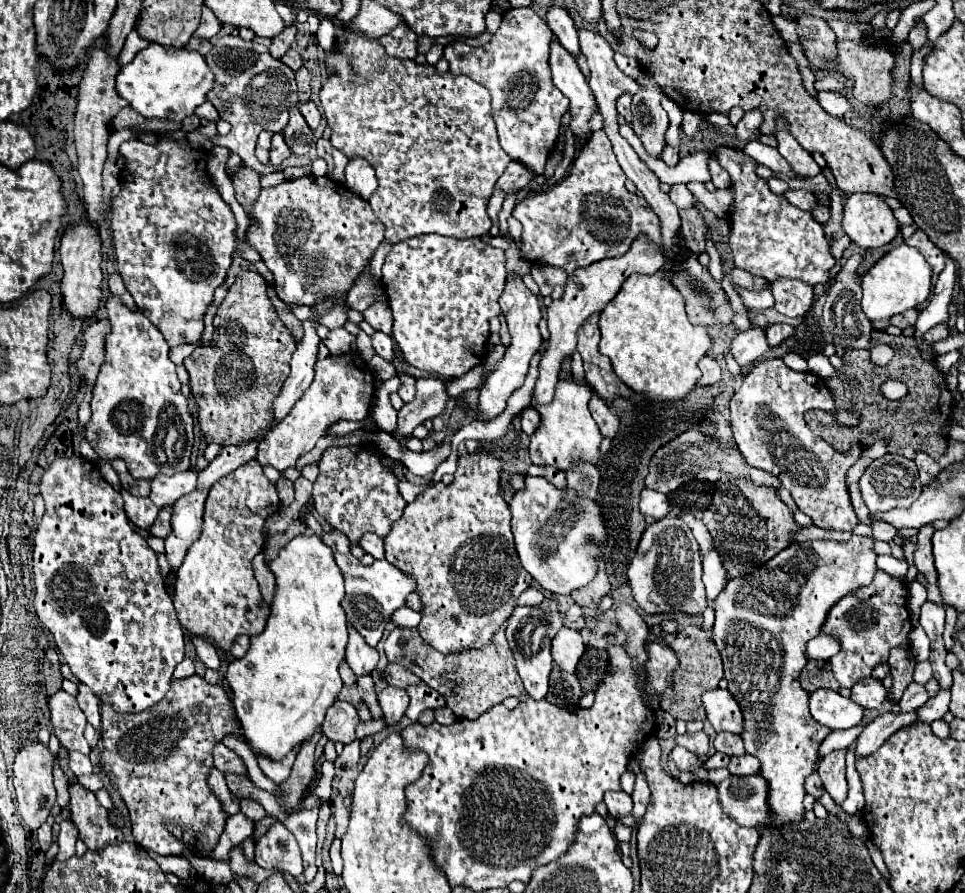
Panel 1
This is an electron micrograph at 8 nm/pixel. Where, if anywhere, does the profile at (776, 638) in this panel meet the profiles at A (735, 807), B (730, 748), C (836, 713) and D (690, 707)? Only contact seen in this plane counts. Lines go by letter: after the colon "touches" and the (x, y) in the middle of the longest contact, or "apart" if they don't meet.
A: touches (768, 798)
B: touches (743, 743)
C: touches (814, 718)
D: touches (718, 651)

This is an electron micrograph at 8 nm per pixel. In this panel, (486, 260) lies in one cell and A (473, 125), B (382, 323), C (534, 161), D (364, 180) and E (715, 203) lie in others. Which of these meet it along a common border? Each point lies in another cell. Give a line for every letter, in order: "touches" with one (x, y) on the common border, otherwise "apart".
A: touches (437, 234)
B: touches (391, 316)
C: apart
D: apart
E: apart

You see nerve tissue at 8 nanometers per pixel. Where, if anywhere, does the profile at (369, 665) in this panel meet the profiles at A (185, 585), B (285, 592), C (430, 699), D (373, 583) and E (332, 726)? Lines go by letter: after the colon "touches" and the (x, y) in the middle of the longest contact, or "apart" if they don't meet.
A: apart
B: touches (346, 642)
C: apart
D: touches (361, 636)
E: apart

